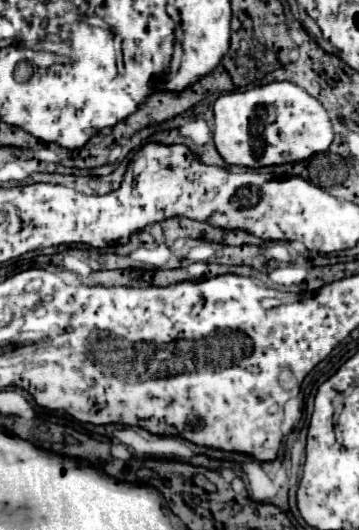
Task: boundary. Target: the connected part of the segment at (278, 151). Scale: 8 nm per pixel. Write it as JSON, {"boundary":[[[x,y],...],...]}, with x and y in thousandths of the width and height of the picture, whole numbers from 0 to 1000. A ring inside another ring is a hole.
{"boundary":[[[758,153],[747,160],[724,160],[691,172],[624,175],[596,194],[596,270],[618,300],[641,311],[719,319],[735,311],[841,304],[869,296],[875,289],[908,285],[925,262],[930,262],[925,236],[897,194],[880,183],[869,183],[858,172],[847,172],[841,164],[808,153]]]}

